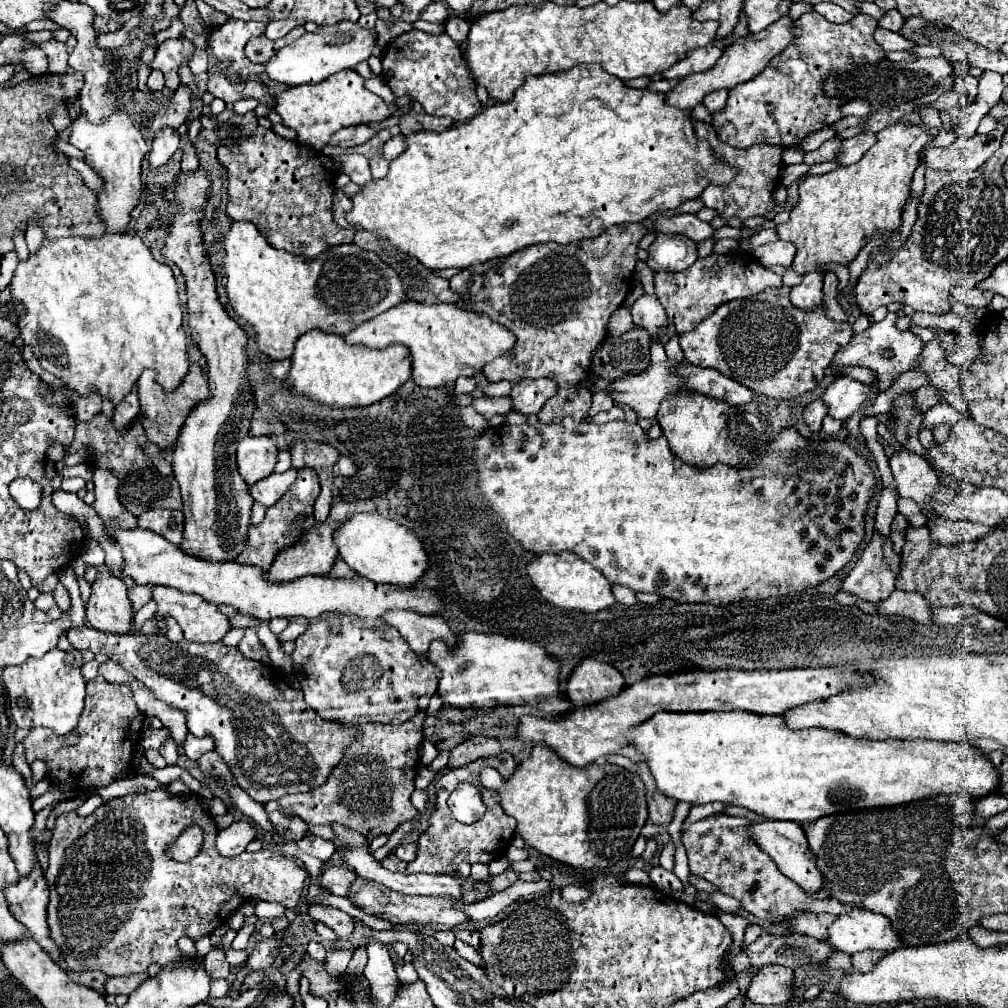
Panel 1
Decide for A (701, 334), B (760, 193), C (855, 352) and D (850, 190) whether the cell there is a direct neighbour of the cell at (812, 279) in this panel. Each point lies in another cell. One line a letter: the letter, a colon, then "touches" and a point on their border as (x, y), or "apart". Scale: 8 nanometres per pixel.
A: touches (800, 307)
B: apart
C: apart
D: touches (814, 271)

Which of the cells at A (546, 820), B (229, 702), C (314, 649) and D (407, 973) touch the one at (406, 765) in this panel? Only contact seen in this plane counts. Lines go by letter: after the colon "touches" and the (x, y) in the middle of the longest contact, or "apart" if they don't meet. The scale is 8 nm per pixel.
A: apart
B: touches (329, 772)
C: touches (389, 723)
D: apart

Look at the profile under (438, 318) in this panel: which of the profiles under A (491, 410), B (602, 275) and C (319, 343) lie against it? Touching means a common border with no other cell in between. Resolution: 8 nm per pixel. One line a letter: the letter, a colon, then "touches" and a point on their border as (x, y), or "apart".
A: apart
B: touches (501, 325)
C: touches (383, 348)

